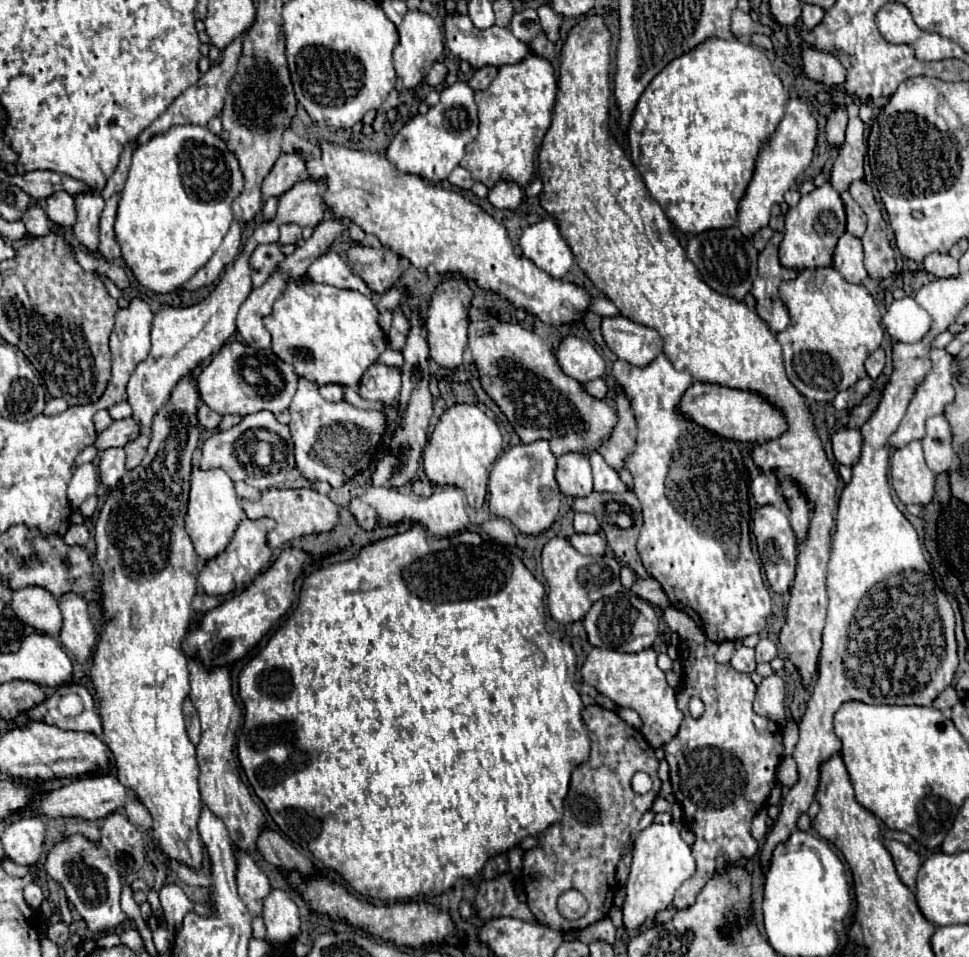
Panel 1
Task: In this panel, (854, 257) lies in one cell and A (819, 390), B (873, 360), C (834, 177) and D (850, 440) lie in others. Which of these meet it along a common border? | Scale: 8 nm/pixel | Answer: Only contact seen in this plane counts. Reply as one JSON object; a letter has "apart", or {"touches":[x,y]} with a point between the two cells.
{"A":{"touches":[844,277]},"B":"apart","C":"apart","D":"apart"}

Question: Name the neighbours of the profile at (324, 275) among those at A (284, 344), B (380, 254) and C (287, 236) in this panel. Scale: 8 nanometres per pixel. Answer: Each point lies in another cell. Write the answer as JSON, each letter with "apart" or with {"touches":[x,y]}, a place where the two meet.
{"A":{"touches":[339,288]},"B":{"touches":[359,276]},"C":"apart"}

